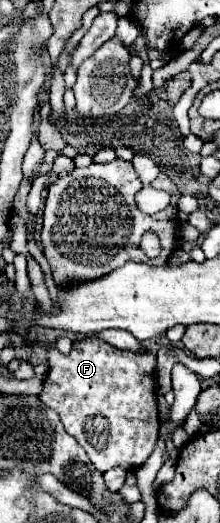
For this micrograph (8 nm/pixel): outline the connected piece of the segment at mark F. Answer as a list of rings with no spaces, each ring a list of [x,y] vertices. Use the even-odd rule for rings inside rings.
[[[95,337],[77,339],[69,355],[61,355],[51,343],[43,343],[49,361],[49,373],[43,381],[43,391],[39,399],[53,411],[59,413],[65,431],[73,435],[79,445],[87,451],[91,463],[99,471],[109,471],[111,467],[123,467],[125,471],[139,469],[147,457],[153,453],[155,441],[159,437],[159,411],[157,411],[157,391],[155,391],[155,357],[151,351],[133,353],[117,349]]]

